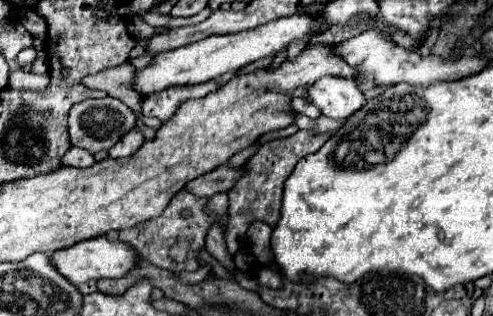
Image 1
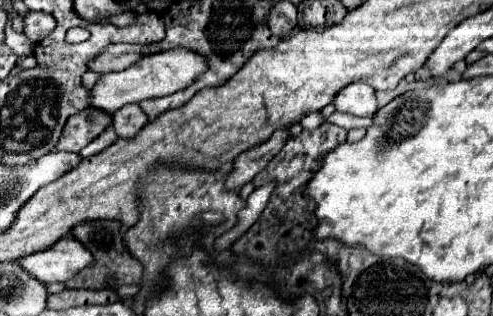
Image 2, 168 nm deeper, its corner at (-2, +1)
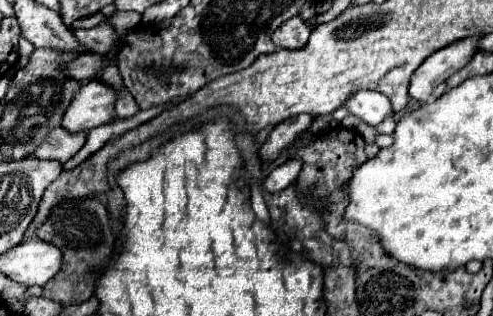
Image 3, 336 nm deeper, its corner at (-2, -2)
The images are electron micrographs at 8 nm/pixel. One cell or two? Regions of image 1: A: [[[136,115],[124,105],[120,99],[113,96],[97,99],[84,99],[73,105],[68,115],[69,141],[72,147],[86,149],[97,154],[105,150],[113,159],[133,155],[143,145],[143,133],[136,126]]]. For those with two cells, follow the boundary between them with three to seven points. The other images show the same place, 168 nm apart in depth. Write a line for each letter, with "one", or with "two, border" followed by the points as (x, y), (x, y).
A: two, border (135, 126), (126, 132), (108, 152)

